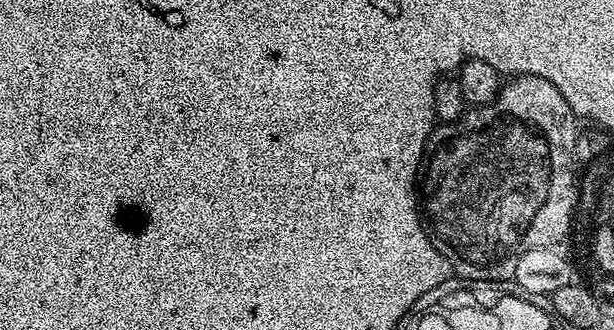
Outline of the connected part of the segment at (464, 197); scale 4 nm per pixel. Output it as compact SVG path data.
M539 75L510 76L502 84L495 99L486 105L474 105L466 108L459 119L446 121L434 128L432 135L425 139L425 156L423 168L419 173L419 208L421 220L426 233L433 240L433 245L448 259L458 278L470 283L509 283L514 280L516 263L520 256L536 248L551 247L557 244L562 234L570 226L569 209L573 209L573 181L569 181L569 170L574 167L576 137L579 120L572 113L569 98L559 95L559 87L555 83L547 83L547 79L539 79Z

